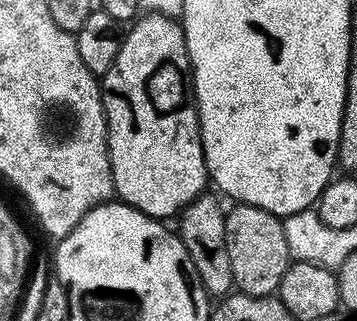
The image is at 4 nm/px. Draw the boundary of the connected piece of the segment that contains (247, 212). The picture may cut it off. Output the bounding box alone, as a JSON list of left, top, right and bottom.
[224,203,290,296]

